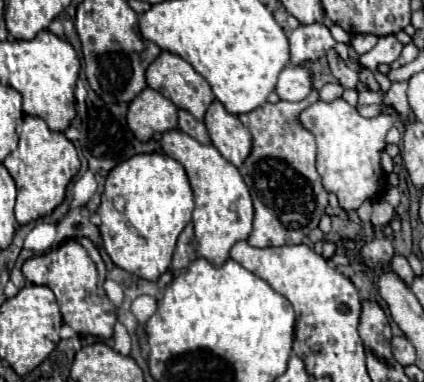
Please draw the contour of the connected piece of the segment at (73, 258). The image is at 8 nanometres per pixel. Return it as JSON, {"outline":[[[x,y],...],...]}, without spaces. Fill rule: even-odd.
{"outline":[[[88,238],[68,239],[66,242],[62,242],[58,248],[52,248],[48,252],[40,254],[40,256],[32,256],[30,260],[24,262],[22,272],[24,272],[28,282],[48,286],[56,294],[56,300],[58,300],[64,324],[68,324],[74,332],[78,332],[78,334],[92,334],[92,336],[98,336],[98,338],[110,338],[112,336],[114,324],[116,324],[116,308],[106,296],[101,295],[104,291],[98,288],[98,285],[103,285],[107,270],[98,249]]]}

